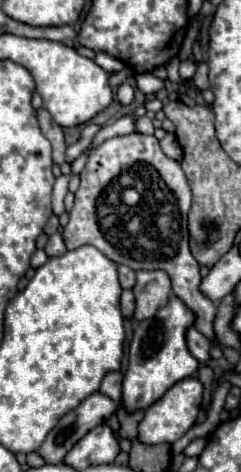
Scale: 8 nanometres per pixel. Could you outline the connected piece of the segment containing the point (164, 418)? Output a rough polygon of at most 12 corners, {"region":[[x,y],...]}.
{"region":[[176,382],[146,410],[140,442],[172,444],[196,422],[202,382]]}

